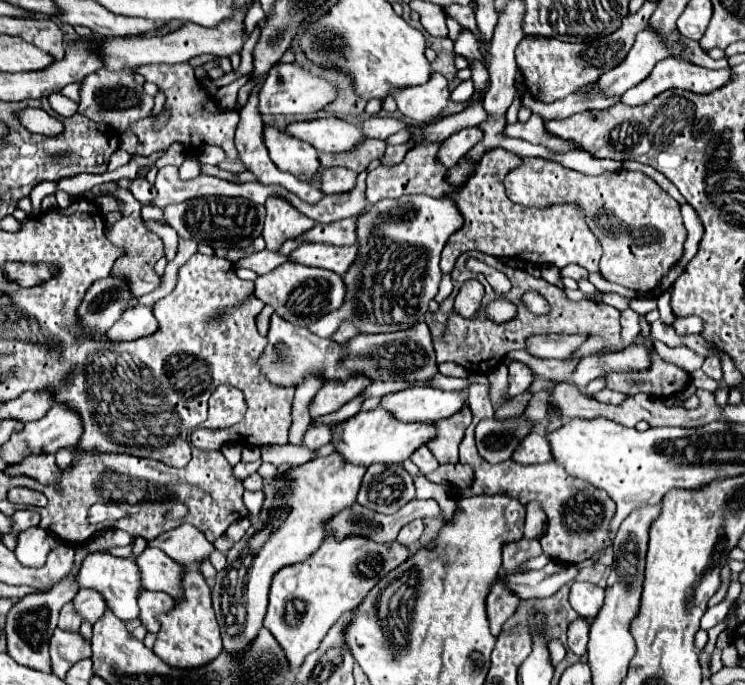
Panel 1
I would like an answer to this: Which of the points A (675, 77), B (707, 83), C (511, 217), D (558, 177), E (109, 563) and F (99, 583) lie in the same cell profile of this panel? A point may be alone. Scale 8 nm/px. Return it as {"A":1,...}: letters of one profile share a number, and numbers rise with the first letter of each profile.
{"A":1,"B":1,"C":2,"D":3,"E":4,"F":4}

